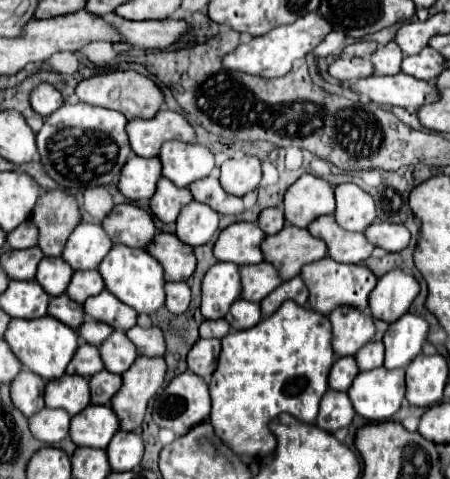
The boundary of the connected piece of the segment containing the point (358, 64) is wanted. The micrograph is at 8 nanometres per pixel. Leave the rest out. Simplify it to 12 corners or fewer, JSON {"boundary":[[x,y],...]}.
{"boundary":[[339,57],[329,75],[339,81],[369,77],[373,65],[367,57]]}

